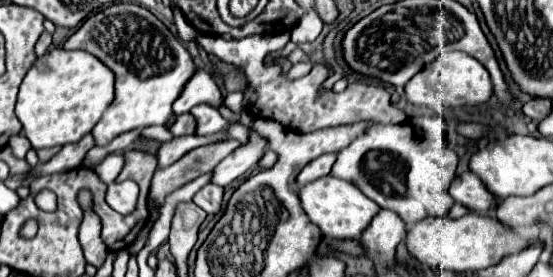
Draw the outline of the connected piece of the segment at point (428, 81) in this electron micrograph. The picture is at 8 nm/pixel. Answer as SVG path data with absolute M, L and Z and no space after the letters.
M443 52L437 60L427 64L409 84L405 86L407 100L415 106L473 106L487 102L493 92L493 84L489 72L469 54L465 52Z

